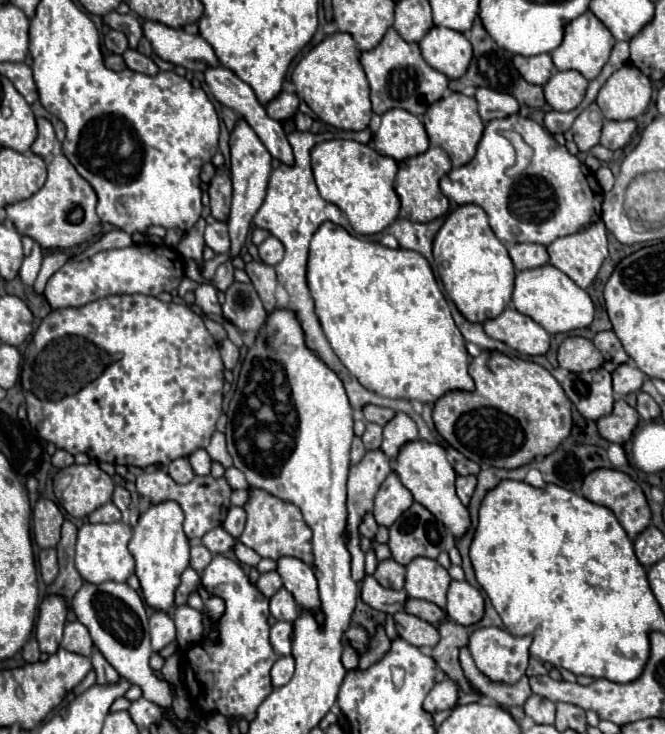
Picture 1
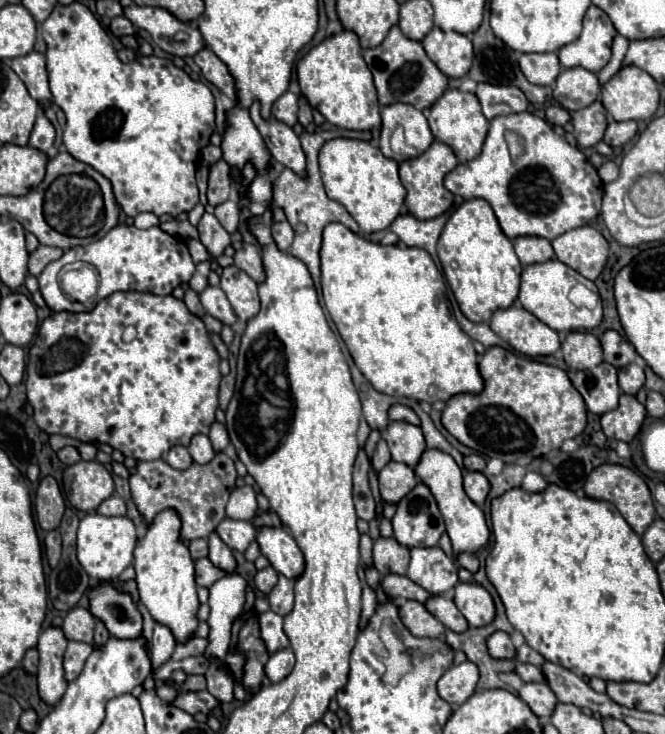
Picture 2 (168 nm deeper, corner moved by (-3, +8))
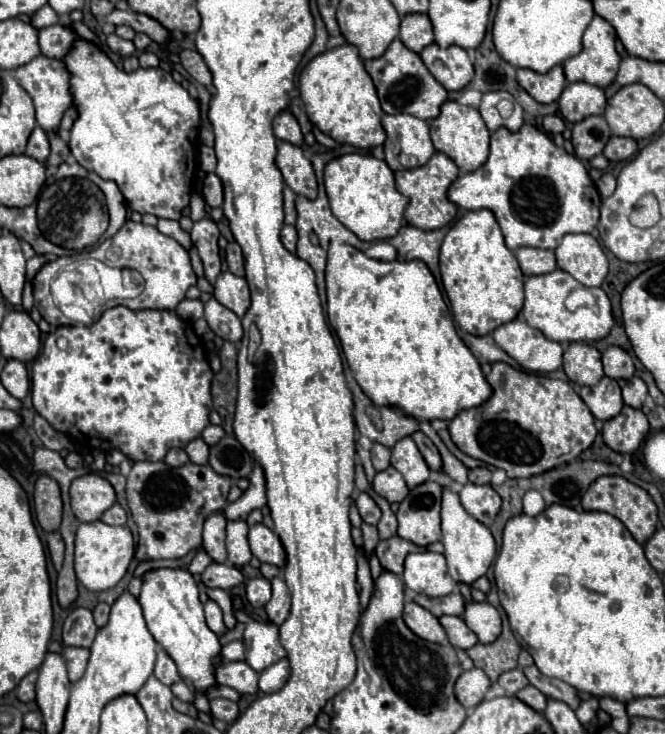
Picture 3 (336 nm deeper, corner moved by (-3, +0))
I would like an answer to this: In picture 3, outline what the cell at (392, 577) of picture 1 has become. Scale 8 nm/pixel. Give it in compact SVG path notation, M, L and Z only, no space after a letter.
M393 536L387 540L379 540L379 544L375 548L375 556L379 558L383 570L401 576L401 572L405 568L405 556L409 556L411 552L417 552L417 550L419 548L413 542Z

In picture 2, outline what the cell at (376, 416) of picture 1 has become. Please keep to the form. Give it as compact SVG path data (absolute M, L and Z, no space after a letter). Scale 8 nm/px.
M401 404L391 406L391 410L389 410L389 418L391 418L391 420L399 420L399 422L407 422L407 424L415 424L415 426L421 424L421 420L417 418L417 414L415 414L411 408L401 406Z

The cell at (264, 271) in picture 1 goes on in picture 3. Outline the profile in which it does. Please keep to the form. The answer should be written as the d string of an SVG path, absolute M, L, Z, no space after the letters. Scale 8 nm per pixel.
M229 242L227 246L227 266L235 276L245 274L245 264L243 264L243 252L237 242Z

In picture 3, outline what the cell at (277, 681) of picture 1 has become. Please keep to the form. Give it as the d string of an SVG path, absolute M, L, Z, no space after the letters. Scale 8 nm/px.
M283 658L279 662L275 662L273 666L265 668L261 674L259 674L259 690L261 692L277 692L285 686L285 682L289 680L289 660Z

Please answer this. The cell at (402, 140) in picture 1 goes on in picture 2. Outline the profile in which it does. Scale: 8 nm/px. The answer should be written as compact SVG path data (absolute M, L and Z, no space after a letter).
M397 102L397 104L383 106L381 108L381 118L383 118L381 152L387 158L392 158L397 162L410 159L395 153L391 148L391 136L399 128L404 131L405 142L417 150L417 156L425 152L425 148L429 148L429 144L433 142L433 134L429 130L425 114L421 110L417 110L417 108L413 108L411 104Z

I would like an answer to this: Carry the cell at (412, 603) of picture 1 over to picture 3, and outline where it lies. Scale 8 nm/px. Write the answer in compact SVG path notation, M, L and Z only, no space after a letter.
M441 616L439 618L439 624L443 626L449 642L455 648L467 650L473 644L477 644L477 636L467 628L467 624L463 622L463 618L459 618L459 616Z

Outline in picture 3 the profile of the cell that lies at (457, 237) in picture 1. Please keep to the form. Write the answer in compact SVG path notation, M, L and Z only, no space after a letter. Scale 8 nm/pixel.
M471 210L455 222L443 240L439 266L453 316L465 332L485 336L513 320L523 308L523 272L515 254L505 246L491 210Z

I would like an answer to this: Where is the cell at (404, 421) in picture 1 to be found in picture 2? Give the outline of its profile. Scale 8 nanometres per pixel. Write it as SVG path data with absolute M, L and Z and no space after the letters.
M391 422L383 434L395 462L415 468L425 452L425 438L419 426L407 422Z

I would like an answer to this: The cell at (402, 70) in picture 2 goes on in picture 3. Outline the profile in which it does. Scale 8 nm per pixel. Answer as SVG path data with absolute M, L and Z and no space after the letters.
M399 38L391 42L391 46L385 50L383 56L375 60L367 60L365 68L377 88L377 96L381 100L381 108L387 114L411 114L421 120L431 120L439 114L441 104L447 100L447 90L431 76L431 72L425 68L419 54L405 48Z

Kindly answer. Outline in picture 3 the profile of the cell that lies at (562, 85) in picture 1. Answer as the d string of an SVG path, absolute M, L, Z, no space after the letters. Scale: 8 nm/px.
M587 82L569 84L559 98L559 112L569 122L581 122L587 116L603 114L607 106L605 92Z

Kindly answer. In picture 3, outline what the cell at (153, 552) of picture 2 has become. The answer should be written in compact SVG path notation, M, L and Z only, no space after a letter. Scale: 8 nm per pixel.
M153 568L143 574L143 586L139 604L149 632L161 644L161 648L175 660L179 674L189 678L199 692L205 692L215 684L213 668L219 662L221 644L203 618L203 604L199 602L197 580L187 568Z

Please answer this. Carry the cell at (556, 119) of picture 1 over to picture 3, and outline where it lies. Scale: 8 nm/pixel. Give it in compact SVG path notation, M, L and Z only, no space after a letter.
M551 114L551 116L545 116L543 118L543 128L547 134L557 134L557 132L563 132L565 128L565 122L559 114Z

